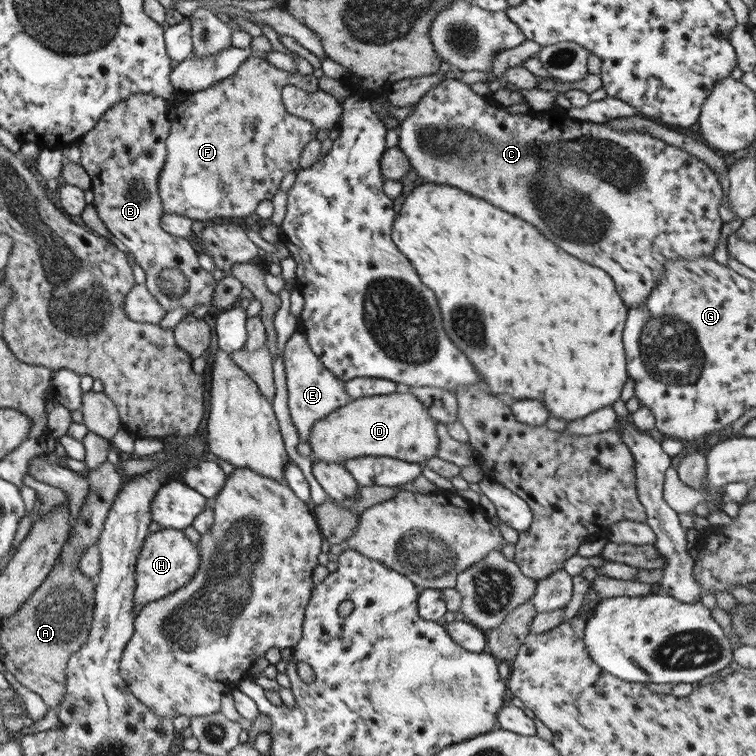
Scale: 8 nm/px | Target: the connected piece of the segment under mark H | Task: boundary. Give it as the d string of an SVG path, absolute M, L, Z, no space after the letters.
M162 529L148 534L136 563L134 602L137 610L186 586L194 578L200 563L201 554L198 545L192 544L192 540L186 538L182 530Z

